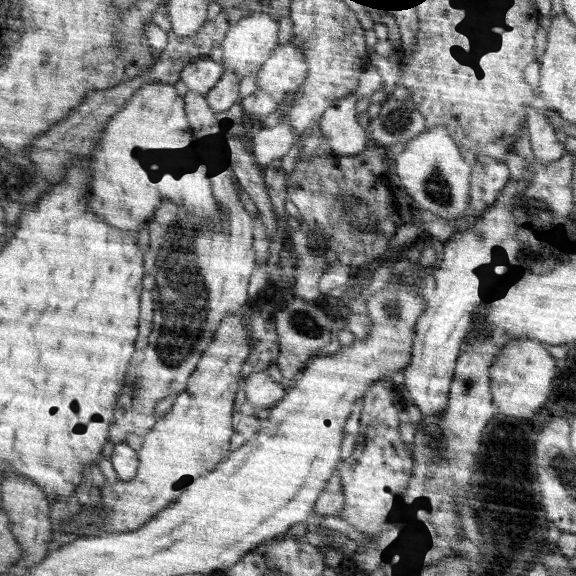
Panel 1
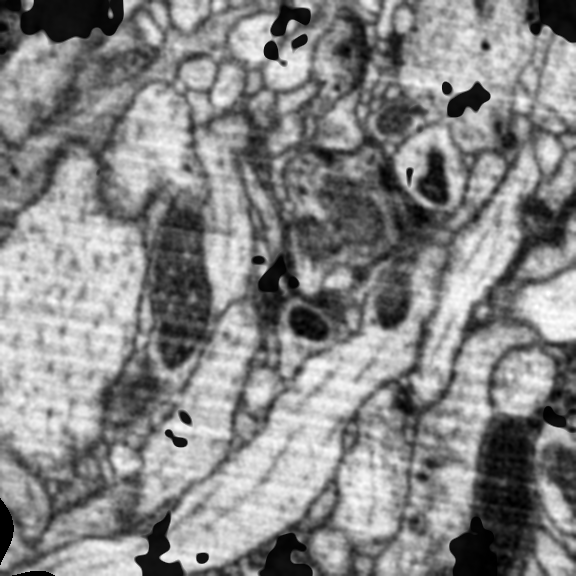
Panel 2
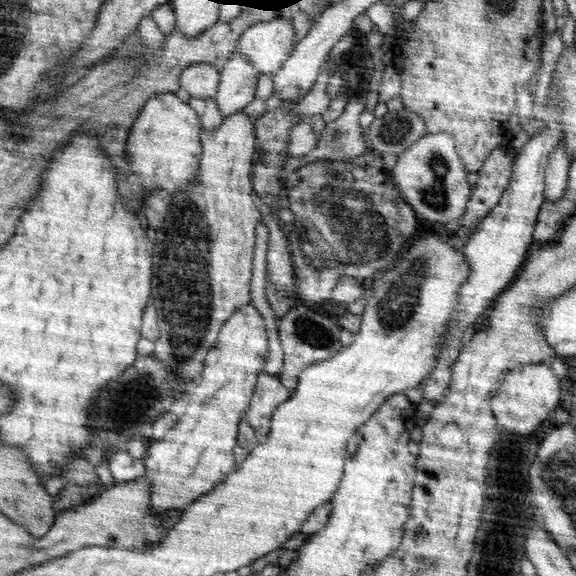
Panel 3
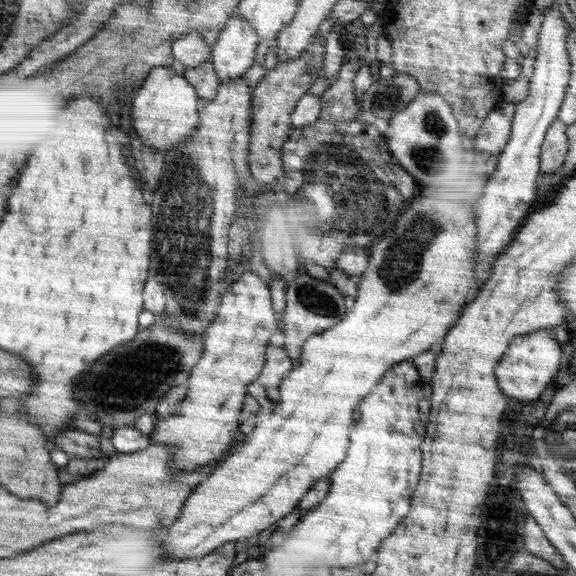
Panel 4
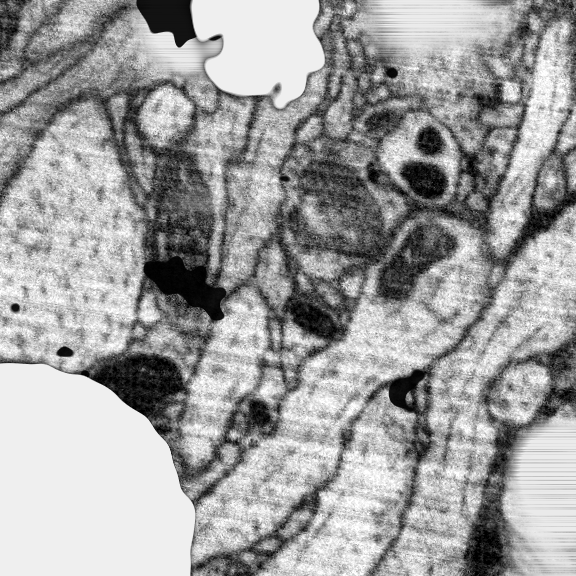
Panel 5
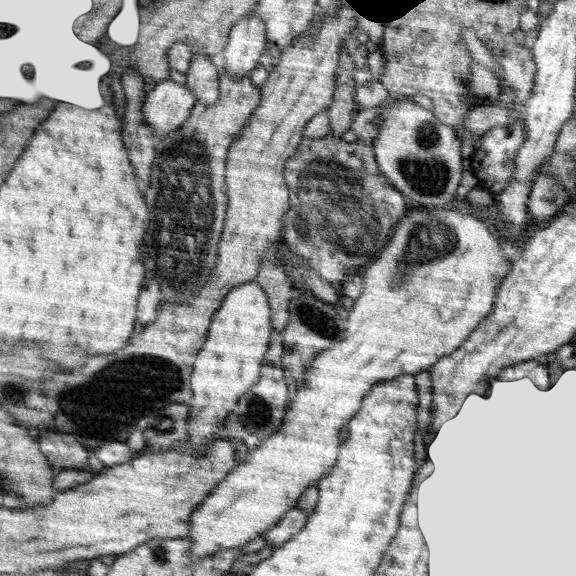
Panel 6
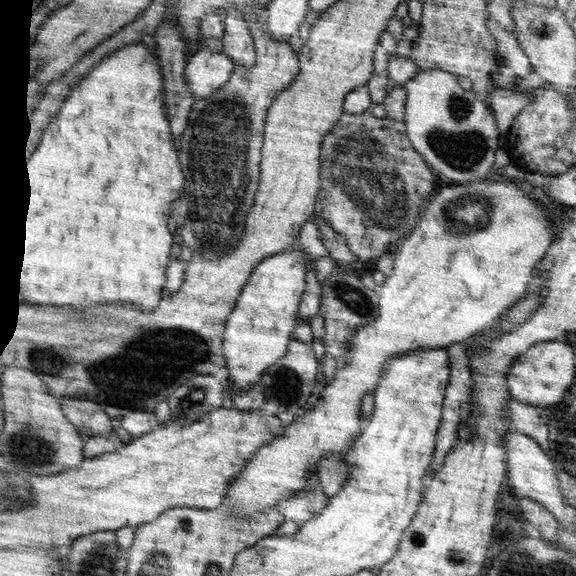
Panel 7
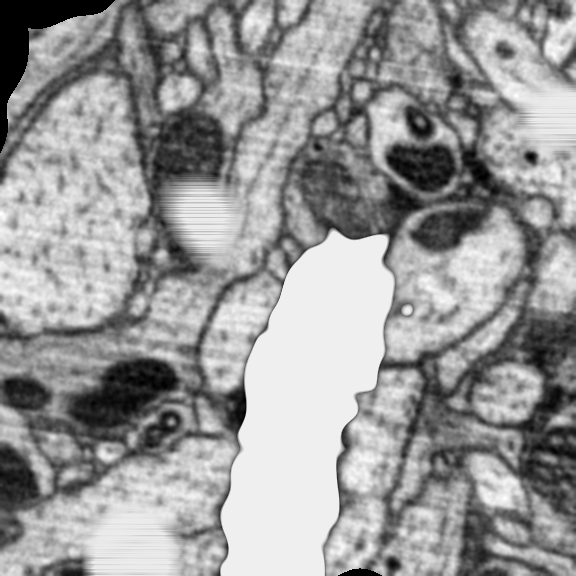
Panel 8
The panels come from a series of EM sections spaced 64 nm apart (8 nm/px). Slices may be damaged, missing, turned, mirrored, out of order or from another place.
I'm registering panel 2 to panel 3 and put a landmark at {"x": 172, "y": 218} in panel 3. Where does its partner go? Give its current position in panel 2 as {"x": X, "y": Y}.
{"x": 168, "y": 208}

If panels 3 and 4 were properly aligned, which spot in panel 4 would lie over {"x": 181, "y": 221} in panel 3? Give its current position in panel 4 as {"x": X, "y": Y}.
{"x": 180, "y": 194}

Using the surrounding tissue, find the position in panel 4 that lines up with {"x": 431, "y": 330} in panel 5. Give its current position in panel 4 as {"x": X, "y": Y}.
{"x": 436, "y": 308}

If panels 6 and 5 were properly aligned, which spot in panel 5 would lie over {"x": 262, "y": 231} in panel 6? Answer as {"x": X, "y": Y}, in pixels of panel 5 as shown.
{"x": 262, "y": 231}

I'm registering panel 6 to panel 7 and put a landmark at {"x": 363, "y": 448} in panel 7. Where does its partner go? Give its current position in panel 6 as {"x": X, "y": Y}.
{"x": 336, "y": 472}

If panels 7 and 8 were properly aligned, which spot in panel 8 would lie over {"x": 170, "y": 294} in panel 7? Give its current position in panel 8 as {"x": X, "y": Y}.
{"x": 140, "y": 323}

